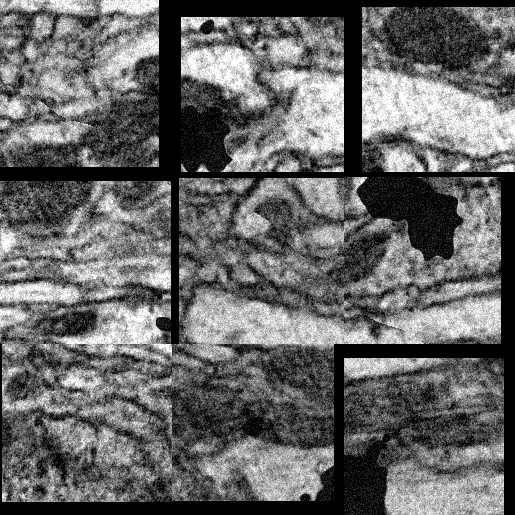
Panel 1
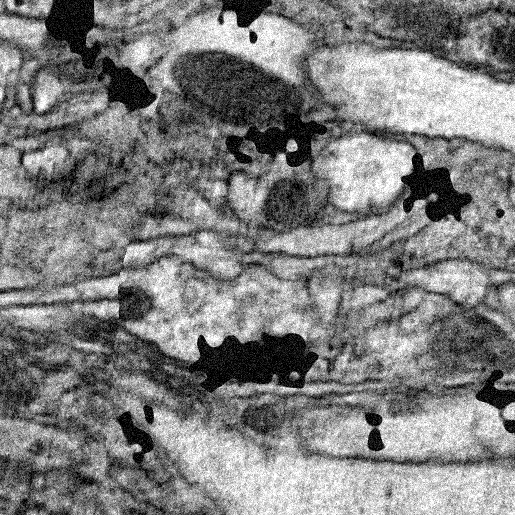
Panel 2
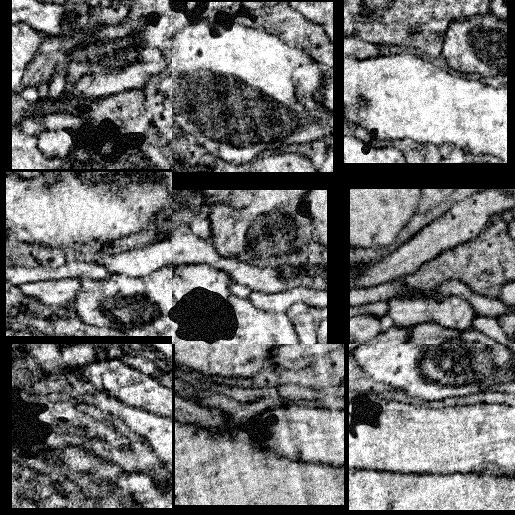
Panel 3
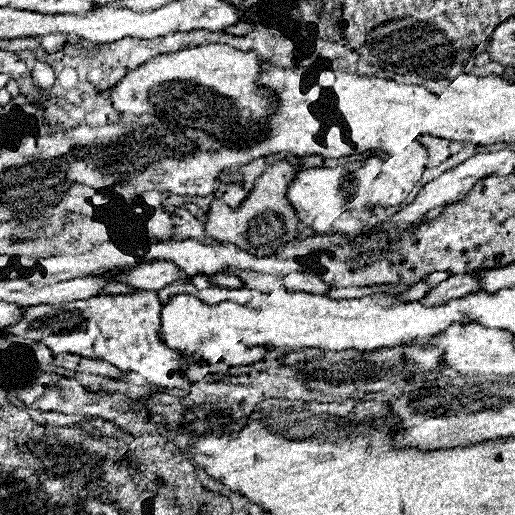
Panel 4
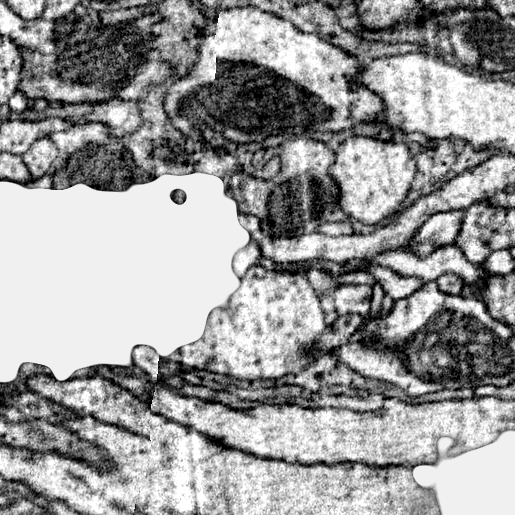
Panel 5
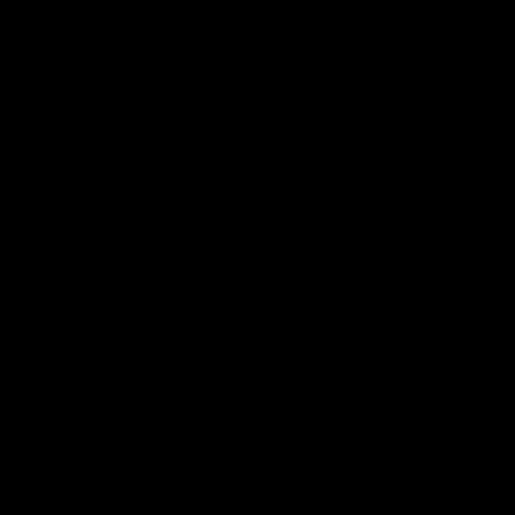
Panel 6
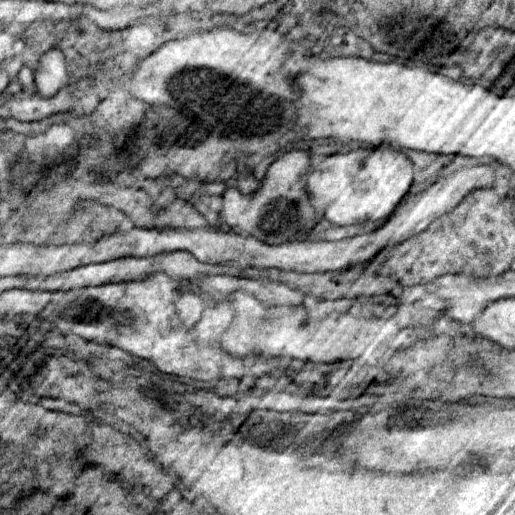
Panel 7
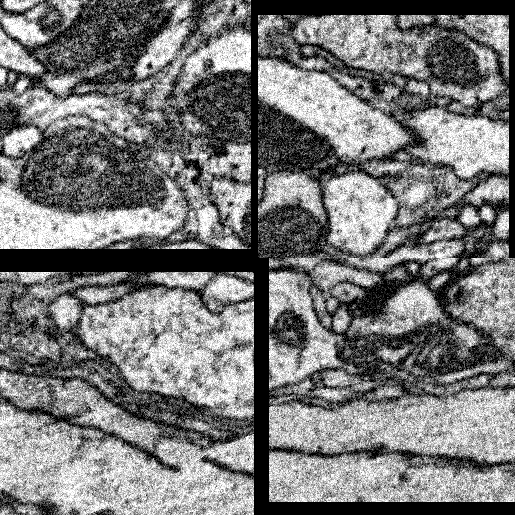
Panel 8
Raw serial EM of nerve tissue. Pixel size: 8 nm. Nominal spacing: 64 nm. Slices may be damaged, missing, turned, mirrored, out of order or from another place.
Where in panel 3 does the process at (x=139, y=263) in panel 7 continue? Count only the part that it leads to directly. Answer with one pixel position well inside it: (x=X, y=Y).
(x=136, y=263)

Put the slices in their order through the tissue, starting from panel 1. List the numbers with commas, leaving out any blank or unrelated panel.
1, 4, 7, 2, 3, 5, 8

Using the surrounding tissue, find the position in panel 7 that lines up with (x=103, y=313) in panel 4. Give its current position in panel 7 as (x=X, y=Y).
(x=115, y=300)

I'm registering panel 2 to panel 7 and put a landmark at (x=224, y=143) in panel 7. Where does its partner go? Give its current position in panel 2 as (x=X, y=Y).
(x=228, y=128)

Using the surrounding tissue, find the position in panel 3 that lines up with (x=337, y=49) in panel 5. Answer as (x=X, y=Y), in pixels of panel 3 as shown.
(x=324, y=63)

